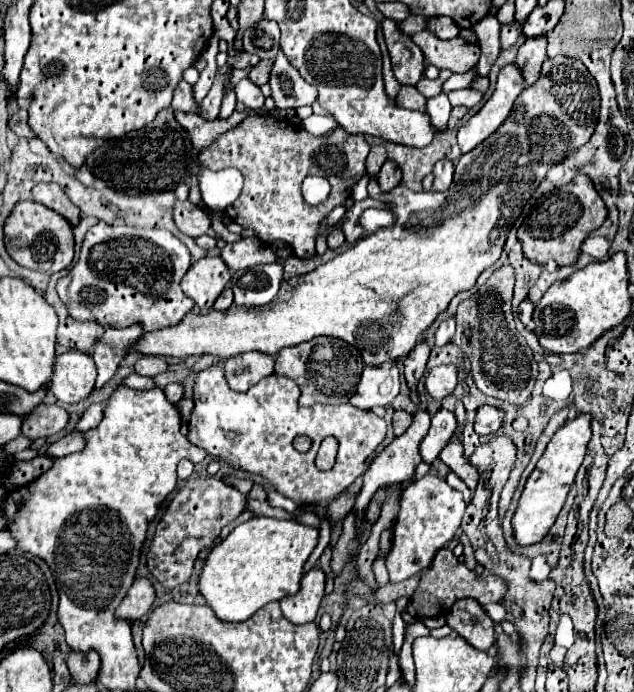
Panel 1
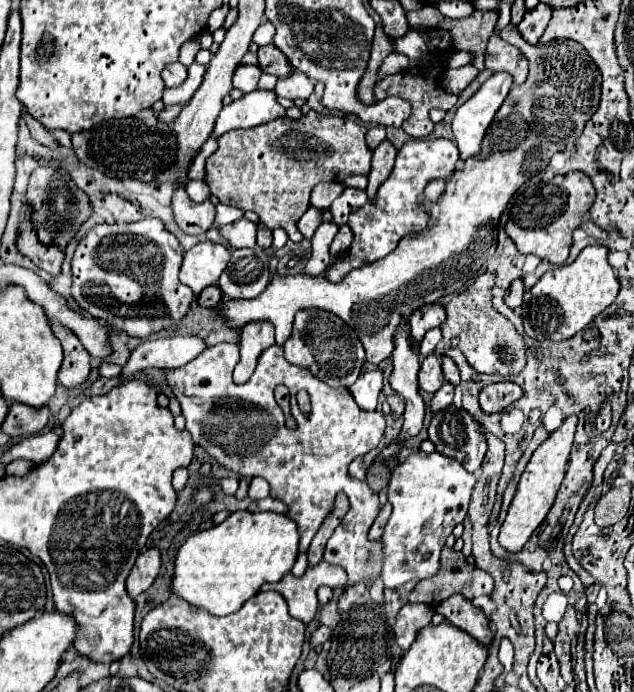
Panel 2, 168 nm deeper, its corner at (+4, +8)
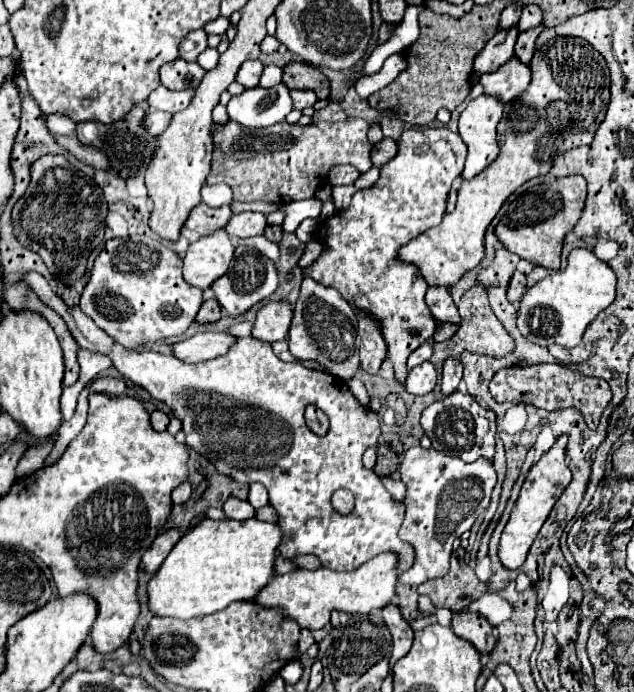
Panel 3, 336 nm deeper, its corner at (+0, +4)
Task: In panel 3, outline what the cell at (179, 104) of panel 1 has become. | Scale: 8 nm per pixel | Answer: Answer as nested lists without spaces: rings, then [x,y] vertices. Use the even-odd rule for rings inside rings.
[[[176,58],[170,64],[164,64],[160,68],[160,80],[168,90],[186,90],[186,88],[196,88],[204,76],[204,70],[194,64],[186,62],[182,58]]]

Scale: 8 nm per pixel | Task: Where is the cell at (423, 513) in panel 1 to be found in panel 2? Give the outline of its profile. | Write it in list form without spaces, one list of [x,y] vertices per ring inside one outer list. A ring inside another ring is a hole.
[[[414,452],[394,468],[390,486],[388,486],[388,500],[392,502],[394,512],[382,536],[384,540],[384,566],[382,566],[384,586],[396,588],[408,580],[424,580],[424,578],[434,576],[440,570],[440,552],[444,548],[446,538],[468,514],[468,504],[470,504],[474,484],[476,484],[476,476],[472,472],[466,472],[460,466],[460,462],[440,452],[432,452],[432,454]]]

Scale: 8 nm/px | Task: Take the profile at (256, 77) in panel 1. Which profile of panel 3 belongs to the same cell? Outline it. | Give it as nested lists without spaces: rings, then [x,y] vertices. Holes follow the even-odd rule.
[[[288,62],[284,68],[284,78],[282,82],[292,90],[314,90],[318,98],[328,98],[330,96],[330,84],[328,78],[314,68],[312,64],[306,62]]]

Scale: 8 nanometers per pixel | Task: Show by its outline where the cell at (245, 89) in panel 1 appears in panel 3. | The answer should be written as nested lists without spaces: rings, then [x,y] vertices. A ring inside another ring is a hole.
[[[246,60],[236,74],[236,82],[240,82],[244,88],[254,88],[254,86],[258,86],[262,70],[264,70],[264,66],[260,60]]]

